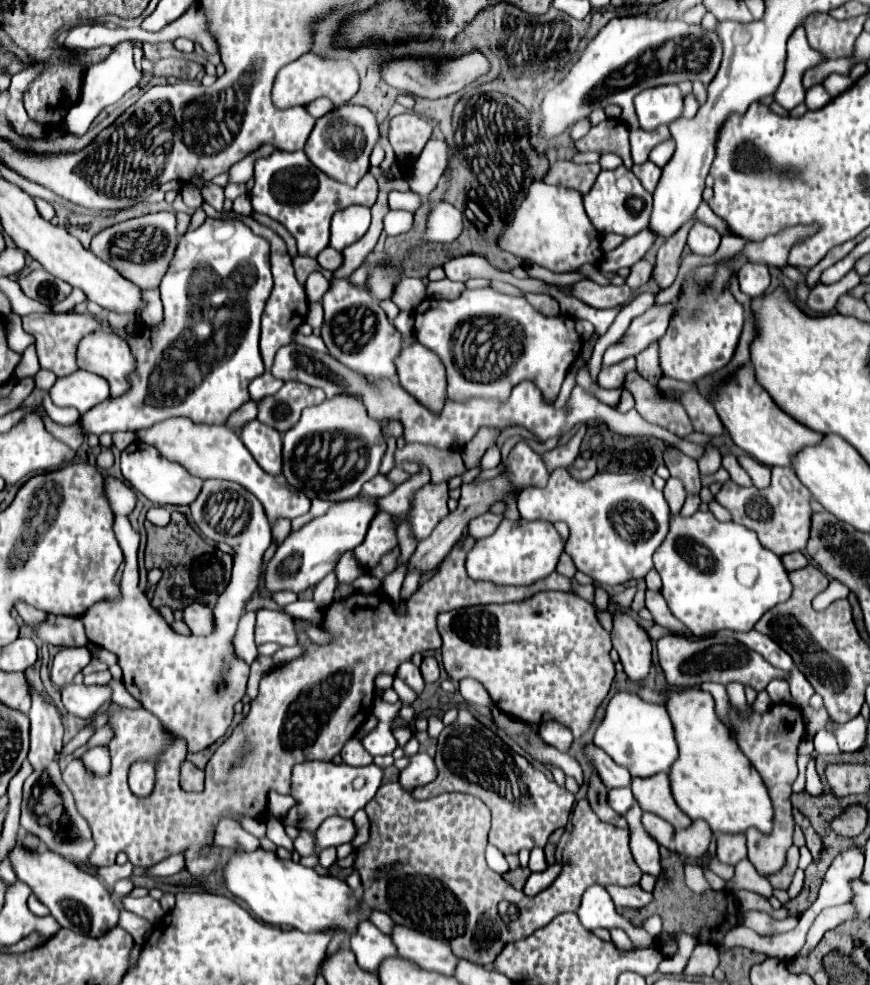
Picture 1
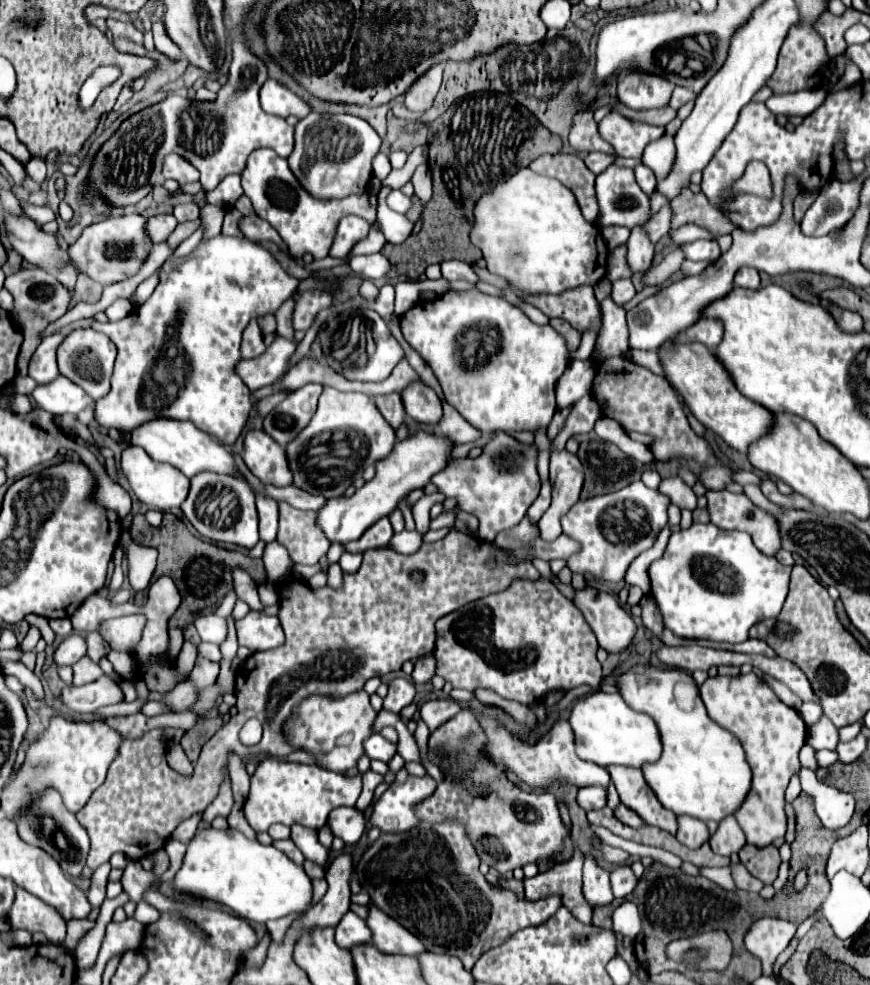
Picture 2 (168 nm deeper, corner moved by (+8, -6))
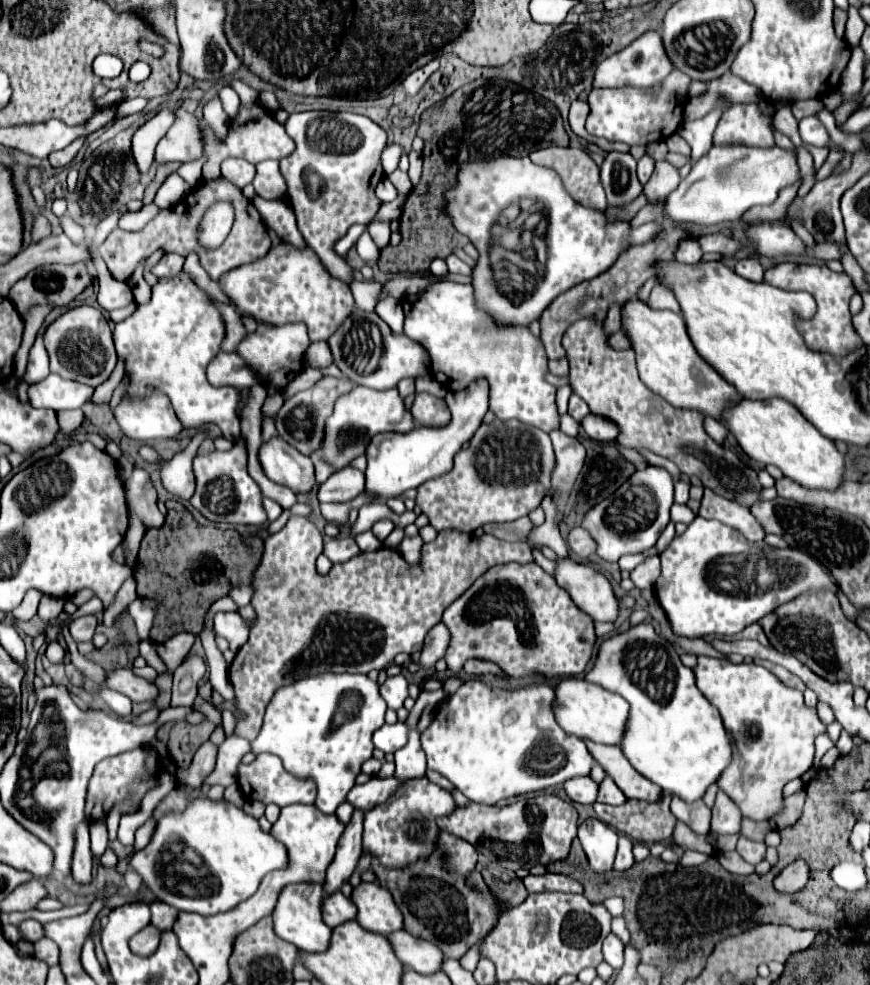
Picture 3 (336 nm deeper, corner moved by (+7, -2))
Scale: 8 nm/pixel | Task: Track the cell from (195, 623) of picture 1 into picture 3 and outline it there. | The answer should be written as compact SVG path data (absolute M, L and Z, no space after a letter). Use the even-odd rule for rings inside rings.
M217 613L215 615L215 633L229 641L229 649L237 651L249 635L249 625L239 613Z

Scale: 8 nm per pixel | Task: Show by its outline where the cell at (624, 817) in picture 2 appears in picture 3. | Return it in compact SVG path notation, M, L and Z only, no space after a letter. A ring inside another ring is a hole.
M605 777L601 783L599 783L599 793L597 793L597 801L601 803L609 803L609 805L621 805L625 803L625 795L623 791L613 783L611 777Z

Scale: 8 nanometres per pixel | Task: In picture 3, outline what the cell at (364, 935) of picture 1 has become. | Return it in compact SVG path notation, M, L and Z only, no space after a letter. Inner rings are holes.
M335 891L333 895L325 895L321 909L323 909L321 915L329 927L337 927L349 919L355 919L357 913L355 905L341 891Z

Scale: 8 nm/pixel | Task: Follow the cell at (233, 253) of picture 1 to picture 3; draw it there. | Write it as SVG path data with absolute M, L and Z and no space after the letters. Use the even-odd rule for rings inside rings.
M189 275L161 279L153 287L151 301L139 305L131 317L115 325L115 349L117 355L125 359L127 373L131 375L131 385L125 395L143 395L147 385L151 385L171 399L173 411L183 427L217 423L223 437L235 441L241 435L239 393L235 387L215 389L205 377L209 361L221 351L223 337L225 325L219 311L211 305L211 297L201 291Z

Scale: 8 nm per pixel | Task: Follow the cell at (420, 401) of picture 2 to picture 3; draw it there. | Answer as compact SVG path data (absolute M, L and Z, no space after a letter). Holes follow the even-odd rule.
M417 393L411 413L417 425L427 425L427 427L441 427L449 423L449 415L451 415L447 403L429 393Z

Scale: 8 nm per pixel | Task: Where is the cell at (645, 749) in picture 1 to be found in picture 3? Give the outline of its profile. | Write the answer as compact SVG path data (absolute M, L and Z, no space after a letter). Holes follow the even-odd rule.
M567 677L561 679L559 685L555 687L555 703L553 703L553 713L557 723L571 735L579 739L591 739L595 743L605 743L605 745L619 745L623 731L625 731L625 721L629 715L629 703L619 697L617 693L609 693L607 689L587 683L581 677Z

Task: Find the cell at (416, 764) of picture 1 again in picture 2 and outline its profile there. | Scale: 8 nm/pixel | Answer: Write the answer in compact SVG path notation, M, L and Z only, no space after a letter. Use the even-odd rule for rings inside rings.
M430 775L424 777L412 777L404 783L392 783L384 795L378 799L372 811L372 825L380 827L384 833L400 833L410 831L418 825L418 819L412 811L412 807L432 795L436 789L436 781Z

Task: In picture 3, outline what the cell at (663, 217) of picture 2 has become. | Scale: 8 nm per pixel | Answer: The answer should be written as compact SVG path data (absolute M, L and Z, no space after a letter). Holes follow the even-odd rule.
M711 147L697 163L691 173L679 183L679 187L667 197L665 215L679 223L695 223L701 227L735 223L745 211L755 205L771 205L783 187L801 181L797 151L773 147Z

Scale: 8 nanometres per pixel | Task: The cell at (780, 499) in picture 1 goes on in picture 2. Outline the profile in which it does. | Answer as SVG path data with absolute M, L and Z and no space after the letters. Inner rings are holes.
M706 491L708 499L708 513L710 521L720 529L736 529L750 533L754 545L768 557L774 557L782 549L780 541L780 527L776 523L776 515L756 507L744 493L730 493L730 491Z

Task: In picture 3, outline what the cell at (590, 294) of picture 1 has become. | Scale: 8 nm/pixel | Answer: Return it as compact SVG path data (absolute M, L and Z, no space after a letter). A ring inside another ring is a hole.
M697 239L683 241L675 255L675 259L681 263L699 263L701 257L703 257L703 251L701 251L701 245L697 243Z

